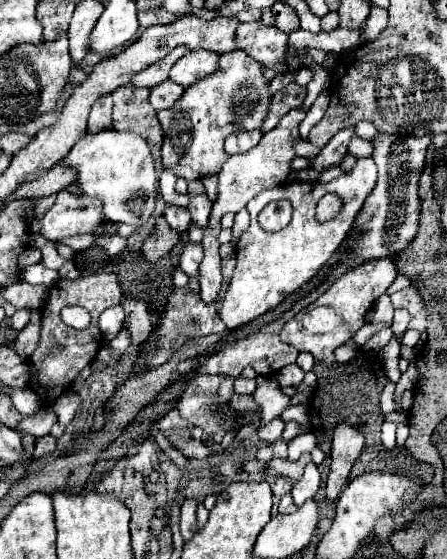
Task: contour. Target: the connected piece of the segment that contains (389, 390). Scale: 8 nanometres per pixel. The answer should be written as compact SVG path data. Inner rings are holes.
M389 383L389 387L385 387L383 393L381 393L381 413L383 415L389 415L389 413L395 411L395 397L393 397L393 393L395 393L395 385L393 383Z

